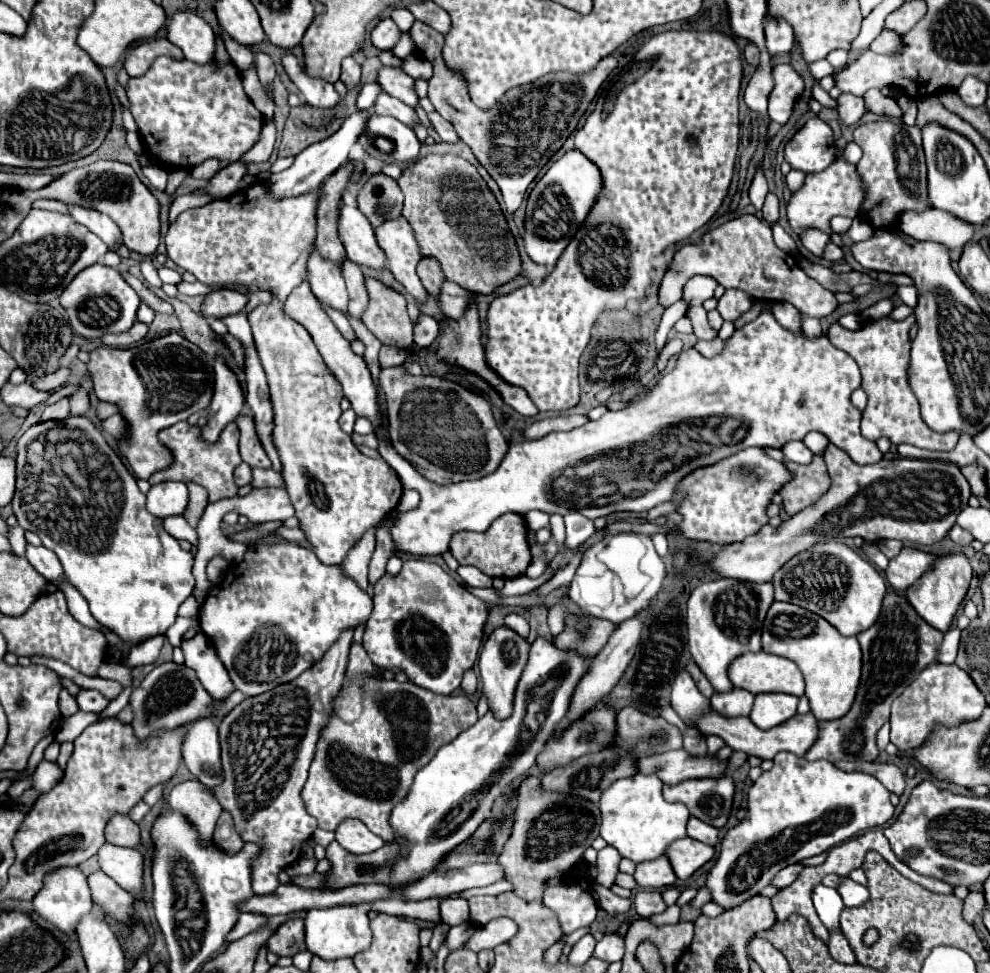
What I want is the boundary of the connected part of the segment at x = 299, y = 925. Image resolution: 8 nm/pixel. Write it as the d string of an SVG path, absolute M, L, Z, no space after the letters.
M293 917L293 919L285 921L285 925L281 925L281 929L277 929L277 933L273 933L273 937L269 937L267 947L269 947L269 951L273 951L277 955L291 955L291 957L299 951L307 951L303 919Z

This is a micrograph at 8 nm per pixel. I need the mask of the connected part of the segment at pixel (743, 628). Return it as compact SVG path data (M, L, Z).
M715 579L699 585L687 603L687 643L693 661L703 671L703 675L713 685L715 693L729 693L733 685L727 677L729 665L747 651L761 651L761 627L769 605L773 603L773 583L749 583L741 579Z

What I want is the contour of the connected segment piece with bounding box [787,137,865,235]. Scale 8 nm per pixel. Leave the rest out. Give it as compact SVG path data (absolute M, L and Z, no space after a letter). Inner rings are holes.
M841 137L837 139L837 161L833 161L829 169L805 177L805 185L797 193L793 193L787 205L787 219L797 235L807 227L817 227L817 229L823 229L825 233L831 233L831 227L829 227L831 217L835 215L855 217L857 215L857 209L863 201L865 187L855 171L855 165L849 165L843 161L843 155L841 155L843 147L845 147L845 139Z

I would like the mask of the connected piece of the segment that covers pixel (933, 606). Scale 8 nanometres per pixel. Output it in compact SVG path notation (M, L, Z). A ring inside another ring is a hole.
M963 553L943 555L937 561L937 565L921 577L921 581L917 581L915 585L911 585L905 591L905 597L913 605L913 609L917 611L919 617L923 617L937 631L947 633L953 619L955 619L955 613L957 613L959 605L963 603L963 599L967 595L971 577L973 577L973 571L971 571L971 565L969 565L969 561L967 561L967 557Z

